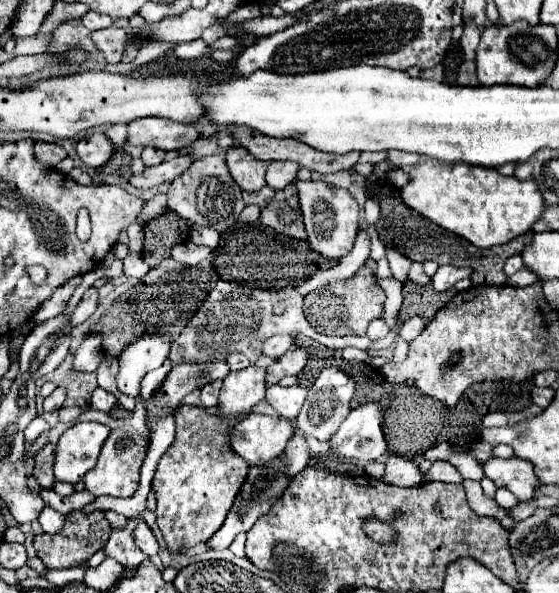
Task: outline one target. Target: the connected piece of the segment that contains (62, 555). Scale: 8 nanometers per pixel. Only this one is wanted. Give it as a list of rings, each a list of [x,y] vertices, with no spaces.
[[[79,510],[69,512],[65,516],[65,526],[57,534],[39,534],[33,538],[33,546],[37,550],[37,556],[43,560],[43,564],[51,570],[61,568],[73,568],[83,562],[87,562],[99,548],[105,546],[105,536],[109,538],[109,522],[105,518],[105,512],[93,512],[89,516],[81,514]]]

